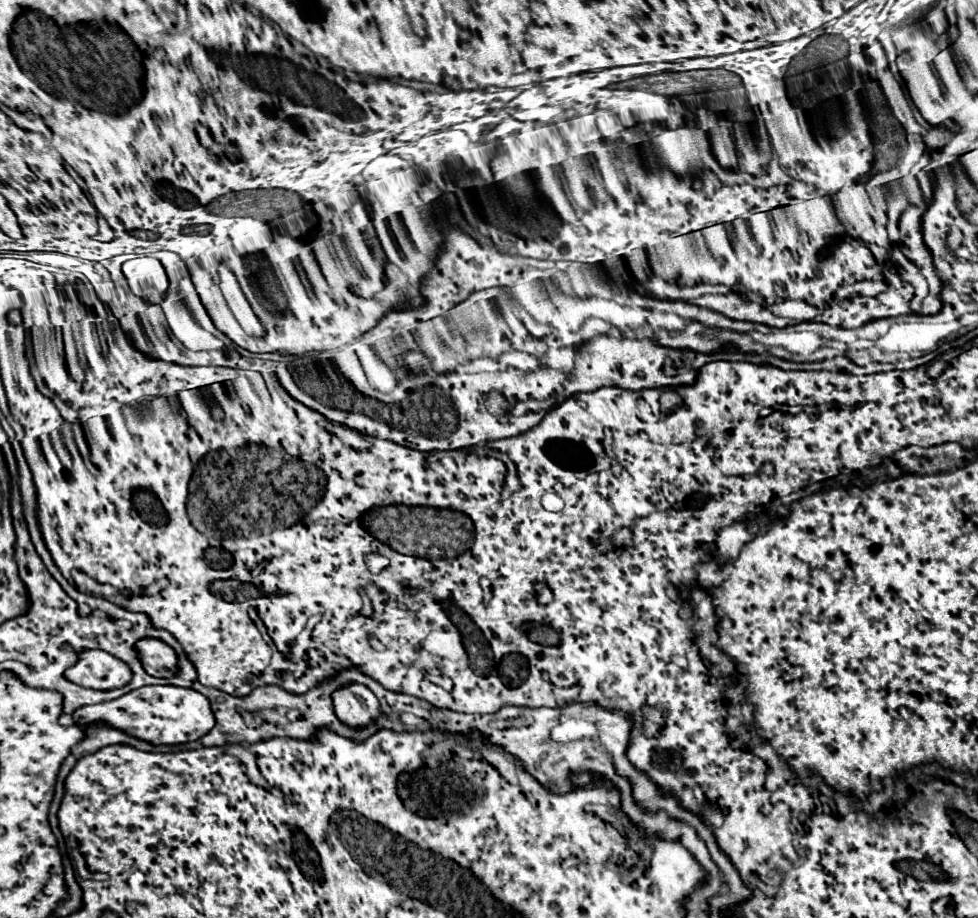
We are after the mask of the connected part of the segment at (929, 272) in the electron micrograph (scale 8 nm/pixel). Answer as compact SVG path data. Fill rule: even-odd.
M911 205L901 214L901 235L898 247L920 269L920 273L926 277L930 293L924 299L924 315L934 315L942 307L942 301L940 301L942 283L940 283L940 279L934 271L930 251L922 241L920 219L922 219L925 210L925 207Z

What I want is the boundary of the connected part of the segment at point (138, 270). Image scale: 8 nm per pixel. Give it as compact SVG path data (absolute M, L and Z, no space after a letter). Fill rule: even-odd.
M140 255L122 265L122 273L134 295L148 303L162 303L168 289L168 277L158 259Z

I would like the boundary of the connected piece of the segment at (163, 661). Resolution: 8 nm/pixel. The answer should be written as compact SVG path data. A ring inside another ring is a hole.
M142 639L138 641L138 653L142 667L152 677L172 677L178 673L178 657L172 647L158 639Z

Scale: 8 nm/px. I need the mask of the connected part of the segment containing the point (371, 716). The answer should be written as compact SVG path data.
M350 683L344 689L338 689L334 695L336 717L348 727L368 727L380 715L380 703L376 695L358 683Z

